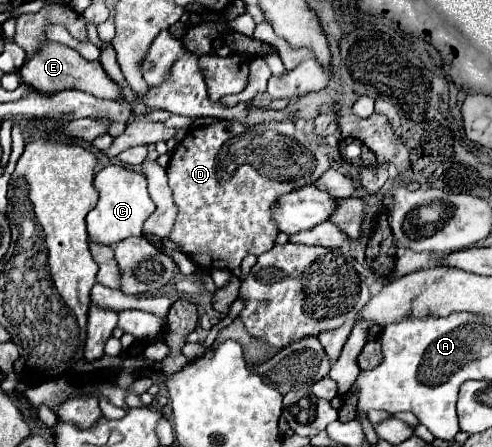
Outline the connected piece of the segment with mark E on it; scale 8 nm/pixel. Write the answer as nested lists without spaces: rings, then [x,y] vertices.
[[[46,41],[42,43],[42,47],[34,53],[34,57],[20,69],[22,79],[26,79],[26,83],[30,83],[32,87],[36,87],[38,91],[64,91],[64,89],[80,89],[86,91],[94,97],[102,97],[102,99],[122,99],[118,85],[108,79],[108,75],[104,73],[102,65],[96,61],[86,61],[80,57],[78,51],[64,47],[56,41]]]

